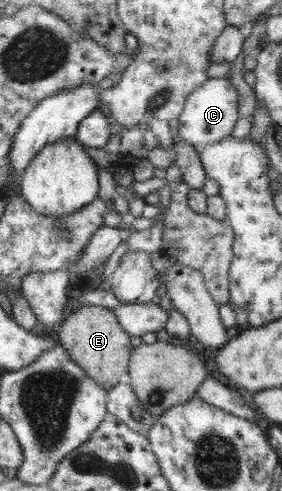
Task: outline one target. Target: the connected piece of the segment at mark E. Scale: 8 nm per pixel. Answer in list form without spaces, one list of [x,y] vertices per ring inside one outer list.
[[[83,305],[57,328],[59,344],[97,385],[105,389],[115,387],[128,375],[132,345],[130,334],[121,328],[115,313],[107,307]]]

